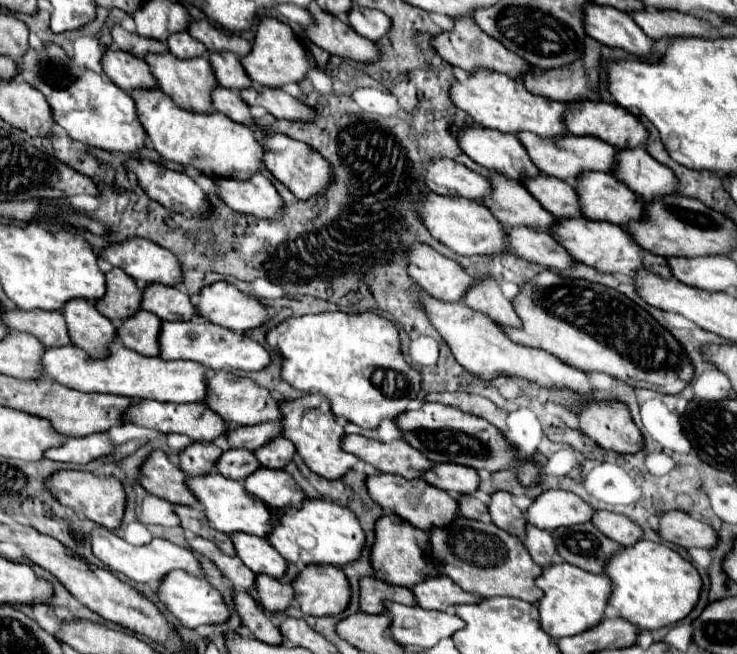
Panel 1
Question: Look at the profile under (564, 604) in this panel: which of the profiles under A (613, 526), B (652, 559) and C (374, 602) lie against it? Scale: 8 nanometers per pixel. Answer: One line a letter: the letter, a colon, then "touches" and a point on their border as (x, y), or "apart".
A: apart
B: touches (610, 588)
C: apart

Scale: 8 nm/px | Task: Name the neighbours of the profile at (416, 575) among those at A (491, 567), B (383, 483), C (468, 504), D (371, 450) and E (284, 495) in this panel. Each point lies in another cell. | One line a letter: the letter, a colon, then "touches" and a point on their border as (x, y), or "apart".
A: touches (428, 554)
B: touches (406, 521)
C: apart
D: apart
E: apart

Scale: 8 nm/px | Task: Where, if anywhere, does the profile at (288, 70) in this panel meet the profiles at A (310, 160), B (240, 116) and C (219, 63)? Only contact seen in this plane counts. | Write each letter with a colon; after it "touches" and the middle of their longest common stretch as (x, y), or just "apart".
A: apart
B: apart
C: touches (245, 71)

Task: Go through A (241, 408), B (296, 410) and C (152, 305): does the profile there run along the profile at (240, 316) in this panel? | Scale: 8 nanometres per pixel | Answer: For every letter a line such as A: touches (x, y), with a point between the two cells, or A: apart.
A: apart
B: apart
C: touches (195, 308)

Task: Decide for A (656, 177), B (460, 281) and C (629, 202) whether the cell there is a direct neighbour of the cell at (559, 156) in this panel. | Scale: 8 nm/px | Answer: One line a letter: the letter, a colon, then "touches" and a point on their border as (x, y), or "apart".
A: touches (616, 161)
B: apart
C: touches (593, 171)

